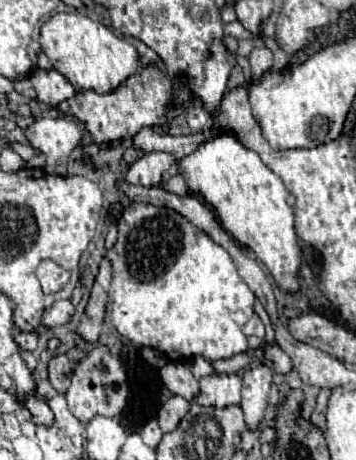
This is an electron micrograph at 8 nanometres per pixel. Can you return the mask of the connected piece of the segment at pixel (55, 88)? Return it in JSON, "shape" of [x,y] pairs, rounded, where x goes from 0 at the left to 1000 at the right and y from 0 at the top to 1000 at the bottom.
{"shape":[[[98,148],[93,161],[93,191],[104,200],[104,213],[126,226],[160,230],[166,222],[205,213],[216,204],[211,187],[160,152],[110,152]]]}

